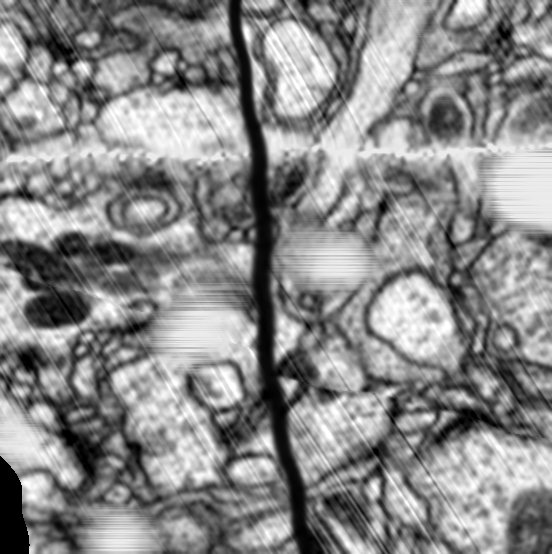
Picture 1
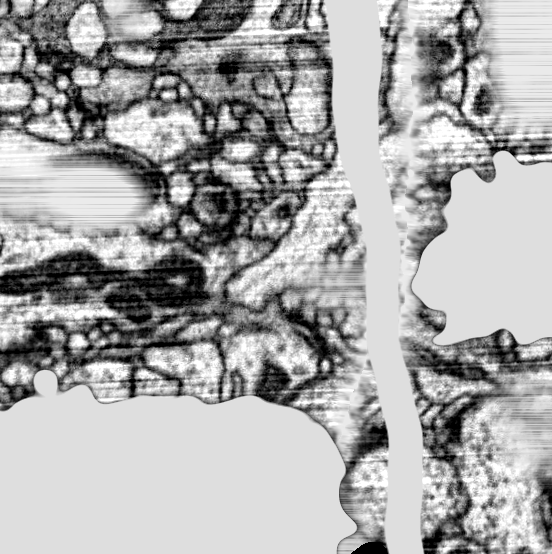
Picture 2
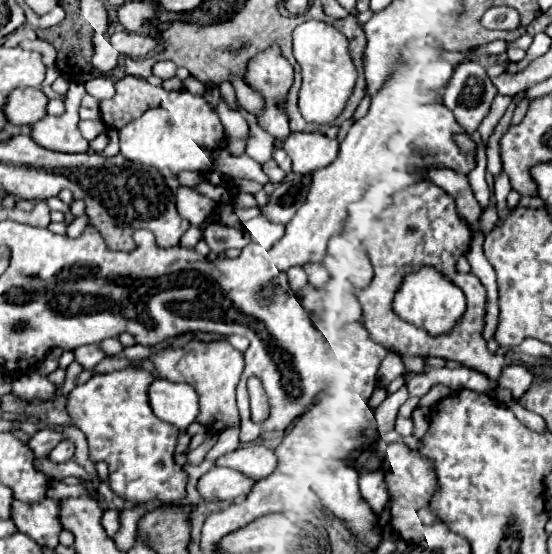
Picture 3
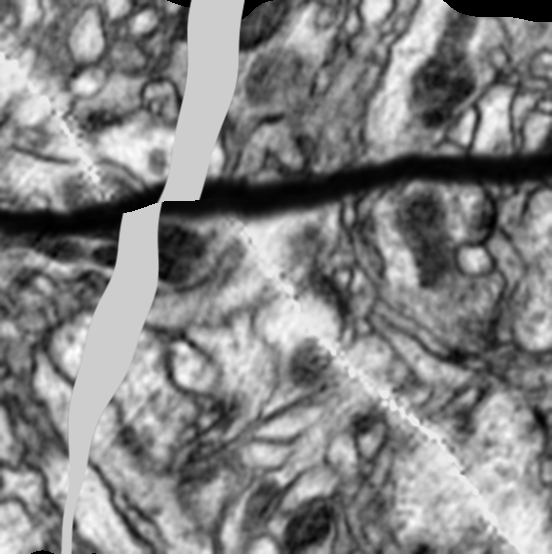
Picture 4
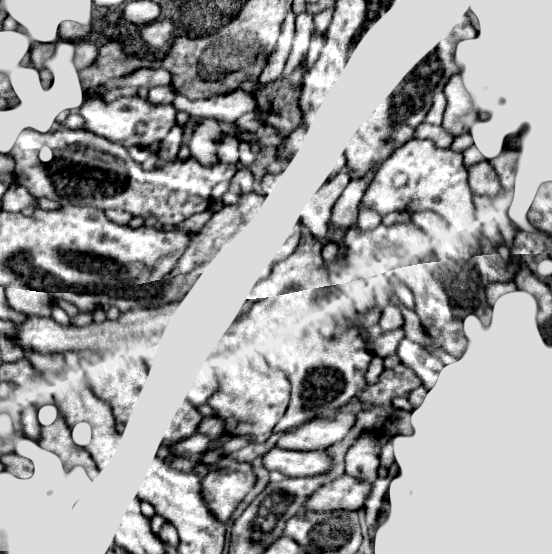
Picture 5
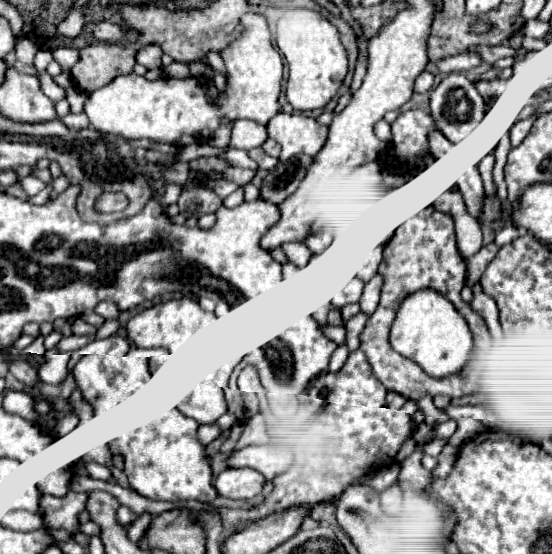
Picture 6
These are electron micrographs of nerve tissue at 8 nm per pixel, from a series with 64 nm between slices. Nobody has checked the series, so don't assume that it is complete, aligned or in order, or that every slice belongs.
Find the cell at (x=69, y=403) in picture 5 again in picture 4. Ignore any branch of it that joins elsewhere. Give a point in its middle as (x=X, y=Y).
(x=183, y=551)

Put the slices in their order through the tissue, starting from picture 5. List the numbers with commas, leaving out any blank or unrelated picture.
5, 4, 2, 3, 6, 1

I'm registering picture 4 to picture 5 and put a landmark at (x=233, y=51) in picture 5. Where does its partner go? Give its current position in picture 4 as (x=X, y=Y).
(x=281, y=67)

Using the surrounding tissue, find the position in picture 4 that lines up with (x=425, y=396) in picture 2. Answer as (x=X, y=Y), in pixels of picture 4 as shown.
(x=425, y=387)

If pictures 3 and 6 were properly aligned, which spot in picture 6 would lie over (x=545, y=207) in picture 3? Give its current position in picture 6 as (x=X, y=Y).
(x=544, y=236)

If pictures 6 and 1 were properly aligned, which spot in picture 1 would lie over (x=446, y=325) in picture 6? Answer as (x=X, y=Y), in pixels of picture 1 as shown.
(x=430, y=309)

